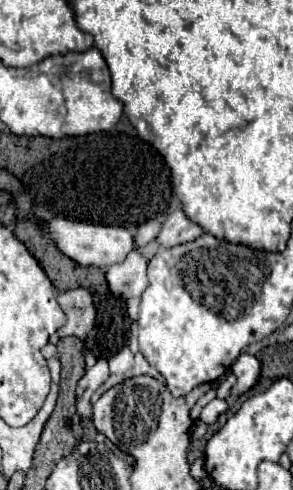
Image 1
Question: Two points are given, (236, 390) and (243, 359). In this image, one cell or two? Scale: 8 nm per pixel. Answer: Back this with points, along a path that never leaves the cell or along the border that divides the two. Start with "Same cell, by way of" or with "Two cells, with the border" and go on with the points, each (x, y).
Same cell, by way of (250, 374)

